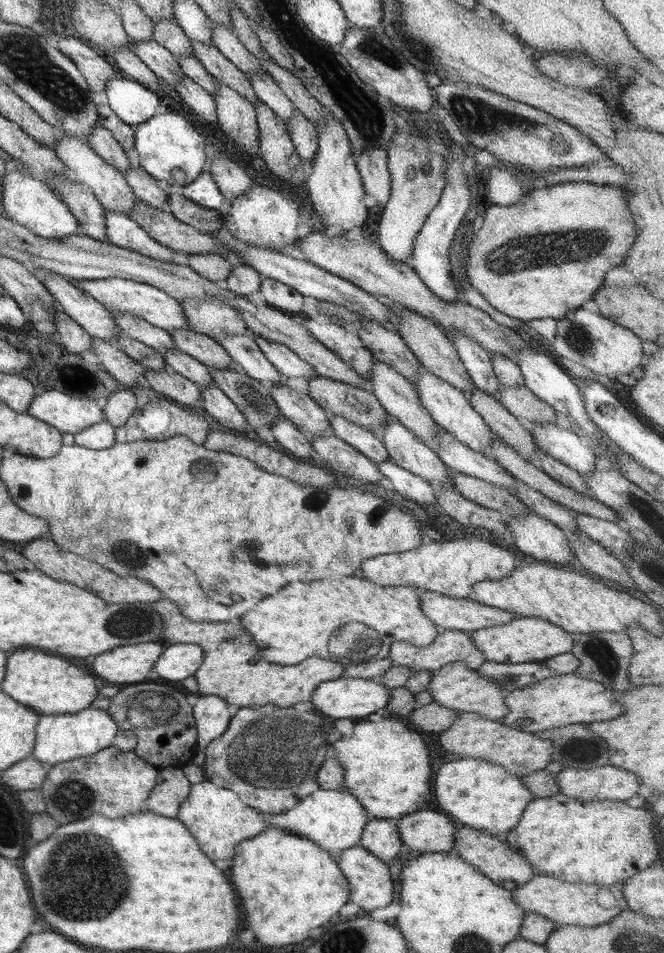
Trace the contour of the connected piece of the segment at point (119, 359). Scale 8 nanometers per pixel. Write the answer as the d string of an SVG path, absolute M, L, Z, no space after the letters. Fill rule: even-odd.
M93 338L91 352L99 357L101 367L124 384L125 388L135 386L138 376L146 374L144 365L100 338Z

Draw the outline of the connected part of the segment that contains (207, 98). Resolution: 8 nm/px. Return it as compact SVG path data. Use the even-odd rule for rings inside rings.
M182 75L178 81L176 81L175 89L180 94L182 100L188 104L191 110L194 110L198 116L202 116L204 120L209 123L216 122L218 124L218 116L216 116L216 100L214 97L190 79L186 75Z

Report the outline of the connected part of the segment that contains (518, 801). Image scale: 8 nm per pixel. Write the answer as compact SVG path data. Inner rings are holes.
M465 758L441 764L434 776L434 796L436 796L440 810L443 810L444 814L456 821L458 825L468 825L478 831L501 837L507 831L516 828L528 802L536 798L532 796L532 791L522 783L521 777L508 773L504 767L492 761L480 758Z

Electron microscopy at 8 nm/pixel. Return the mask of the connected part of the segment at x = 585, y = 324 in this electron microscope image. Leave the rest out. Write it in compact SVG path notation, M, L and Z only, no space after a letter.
M582 307L575 309L564 319L557 321L557 334L552 338L554 352L562 358L574 360L596 374L618 378L618 374L628 374L640 366L642 358L642 340L633 334L628 327L612 319L589 311Z

